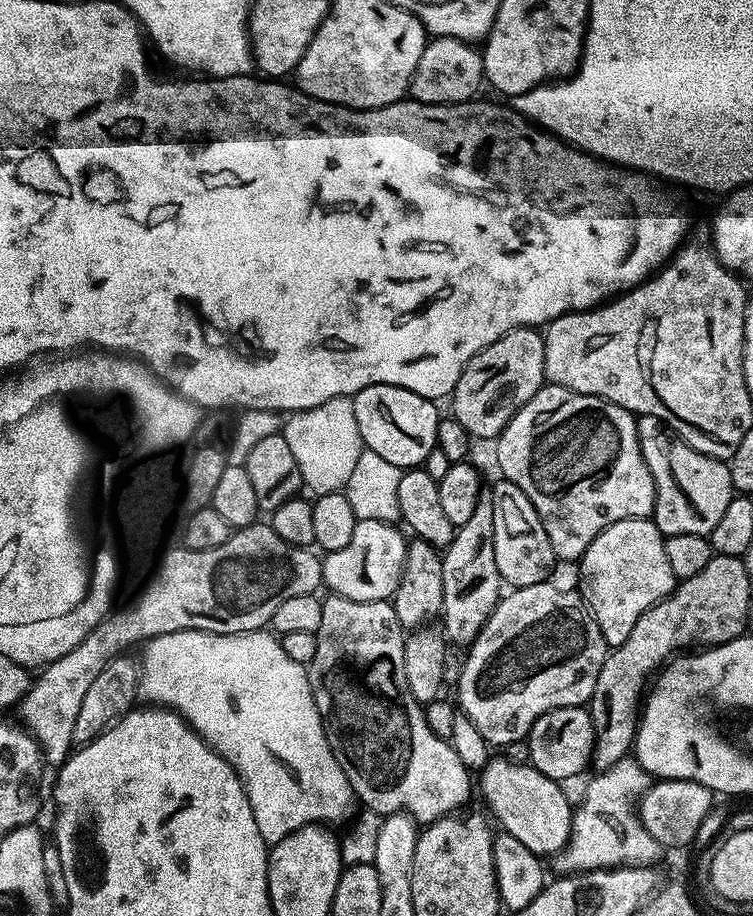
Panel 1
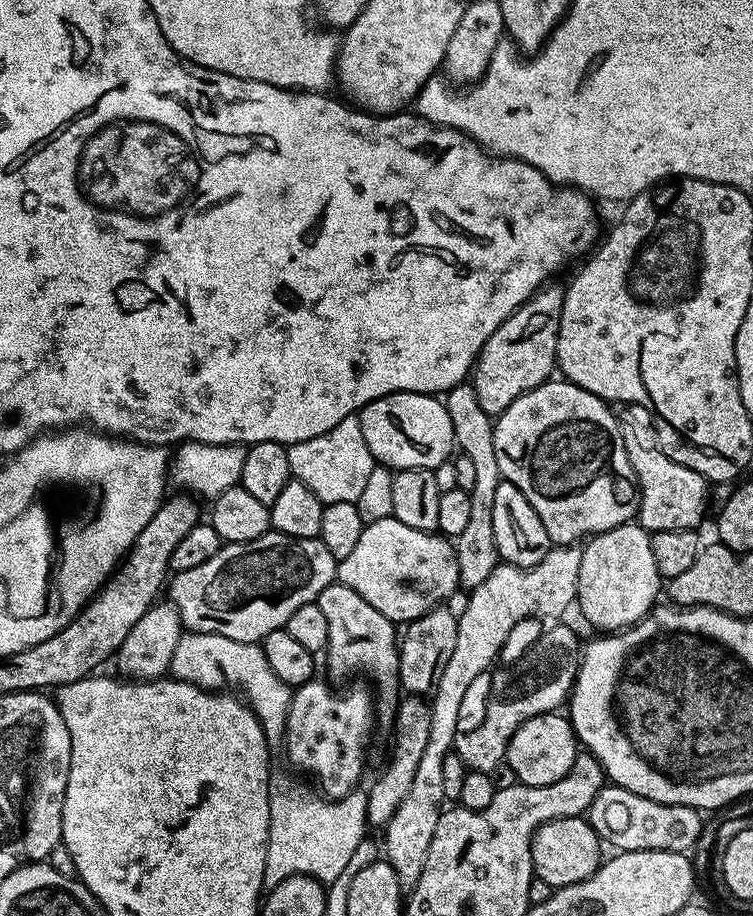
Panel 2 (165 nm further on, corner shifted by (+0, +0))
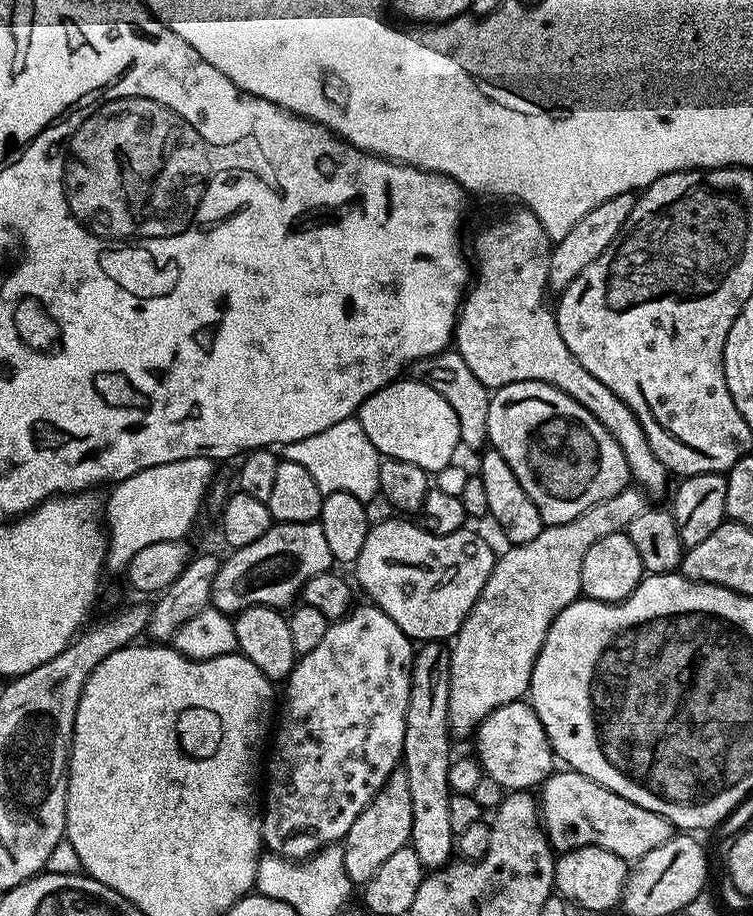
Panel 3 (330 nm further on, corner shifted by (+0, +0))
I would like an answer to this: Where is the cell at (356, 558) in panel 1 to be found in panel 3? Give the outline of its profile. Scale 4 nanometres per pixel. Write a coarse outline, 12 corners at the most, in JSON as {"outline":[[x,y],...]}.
{"outline":[[369,527],[355,583],[413,642],[451,641],[498,559],[471,527]]}

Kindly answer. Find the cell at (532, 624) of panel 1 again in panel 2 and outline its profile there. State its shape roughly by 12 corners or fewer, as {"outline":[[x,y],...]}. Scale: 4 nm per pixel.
{"outline":[[560,623],[491,673],[480,725],[456,733],[468,770],[505,763],[518,726],[571,697],[582,640]]}

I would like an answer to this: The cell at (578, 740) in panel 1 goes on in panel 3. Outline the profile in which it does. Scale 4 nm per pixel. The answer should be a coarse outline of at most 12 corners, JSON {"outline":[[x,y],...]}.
{"outline":[[531,703],[493,710],[474,756],[503,790],[535,789],[554,771]]}

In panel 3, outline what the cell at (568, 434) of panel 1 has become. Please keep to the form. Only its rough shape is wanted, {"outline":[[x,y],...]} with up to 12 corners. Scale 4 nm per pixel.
{"outline":[[537,380],[491,393],[488,444],[545,525],[629,487],[614,438]]}

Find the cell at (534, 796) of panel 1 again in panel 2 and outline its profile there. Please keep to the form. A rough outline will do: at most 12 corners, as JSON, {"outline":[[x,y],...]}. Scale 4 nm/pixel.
{"outline":[[584,816],[532,839],[535,879],[555,890],[590,878],[602,837]]}

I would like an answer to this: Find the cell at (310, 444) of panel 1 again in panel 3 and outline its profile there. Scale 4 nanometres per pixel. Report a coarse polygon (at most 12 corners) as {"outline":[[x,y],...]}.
{"outline":[[359,419],[285,444],[322,493],[380,495],[382,457]]}

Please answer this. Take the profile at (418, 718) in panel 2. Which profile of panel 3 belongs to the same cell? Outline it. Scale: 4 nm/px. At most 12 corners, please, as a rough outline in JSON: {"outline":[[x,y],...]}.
{"outline":[[403,770],[390,774],[344,835],[363,886],[409,847],[414,814]]}

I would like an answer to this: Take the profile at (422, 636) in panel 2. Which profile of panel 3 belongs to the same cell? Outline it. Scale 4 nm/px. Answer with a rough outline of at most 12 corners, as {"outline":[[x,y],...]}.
{"outline":[[449,649],[412,657],[402,770],[410,847],[426,870],[454,856]]}

